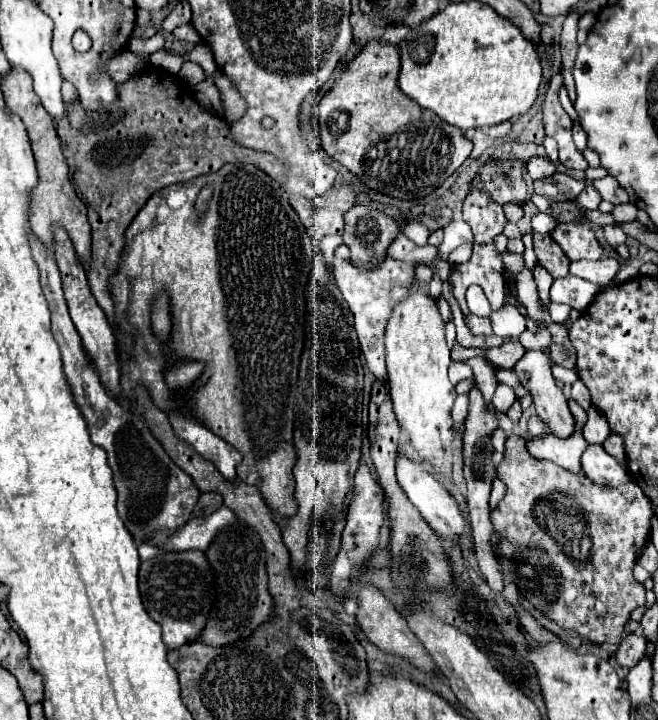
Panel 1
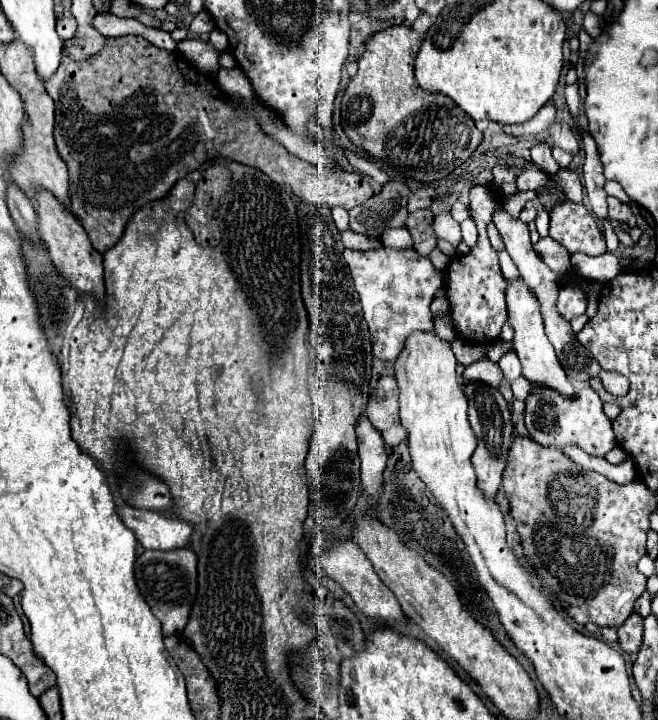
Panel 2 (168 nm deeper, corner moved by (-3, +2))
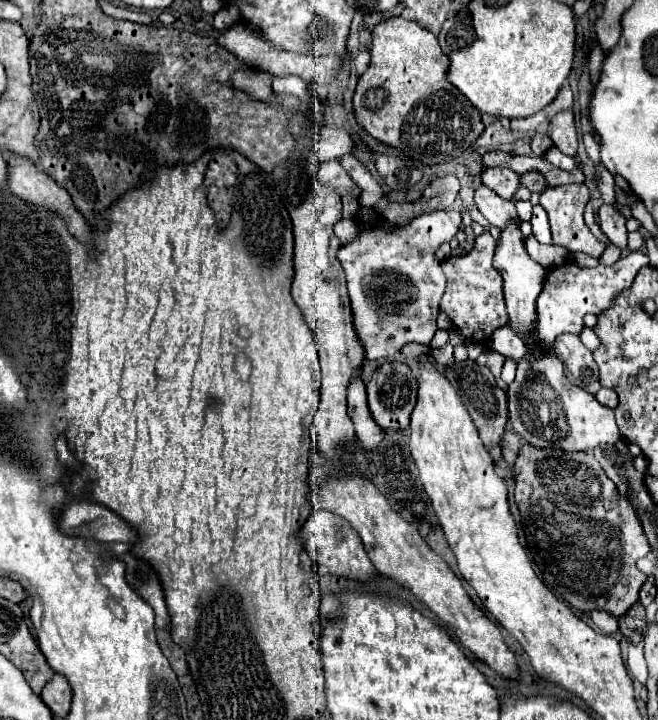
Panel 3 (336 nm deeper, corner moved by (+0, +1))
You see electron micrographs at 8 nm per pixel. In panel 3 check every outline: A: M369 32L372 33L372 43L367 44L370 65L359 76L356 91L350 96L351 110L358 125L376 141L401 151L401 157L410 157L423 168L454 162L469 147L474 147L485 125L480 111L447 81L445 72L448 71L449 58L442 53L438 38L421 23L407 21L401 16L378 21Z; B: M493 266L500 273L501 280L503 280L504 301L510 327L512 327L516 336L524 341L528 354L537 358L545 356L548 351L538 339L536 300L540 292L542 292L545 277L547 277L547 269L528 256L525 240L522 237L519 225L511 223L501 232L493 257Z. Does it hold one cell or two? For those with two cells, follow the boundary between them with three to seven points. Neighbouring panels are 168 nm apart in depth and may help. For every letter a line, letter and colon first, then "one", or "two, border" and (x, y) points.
A: one
B: one

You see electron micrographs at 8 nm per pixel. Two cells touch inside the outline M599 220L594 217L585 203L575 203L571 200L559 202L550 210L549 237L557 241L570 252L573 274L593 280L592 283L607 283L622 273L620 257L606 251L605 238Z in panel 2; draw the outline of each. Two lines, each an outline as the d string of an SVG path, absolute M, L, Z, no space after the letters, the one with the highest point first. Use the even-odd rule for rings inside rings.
M559 202L550 210L549 237L567 248L570 254L600 256L606 252L599 220L585 203Z
M604 252L600 256L588 256L584 253L570 254L573 274L593 280L592 283L607 283L622 273L620 257L611 252Z

